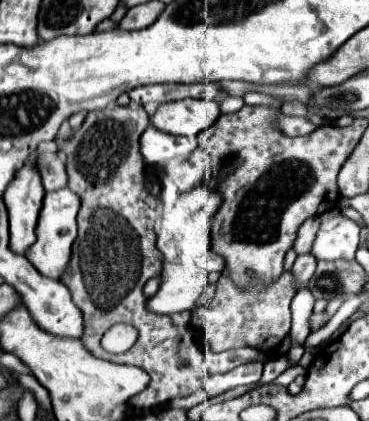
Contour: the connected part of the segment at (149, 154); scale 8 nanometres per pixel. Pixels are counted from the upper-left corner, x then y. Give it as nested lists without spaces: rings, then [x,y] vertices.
[[[148,125],[148,129],[140,137],[140,153],[146,161],[146,165],[156,165],[166,159],[188,155],[192,149],[194,147],[188,137],[164,133],[164,131],[156,129],[154,125]]]

